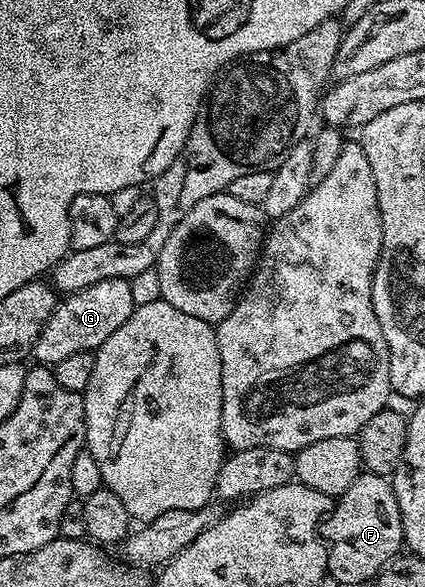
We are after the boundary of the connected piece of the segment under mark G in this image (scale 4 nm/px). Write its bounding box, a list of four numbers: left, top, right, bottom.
[32,278,134,366]

